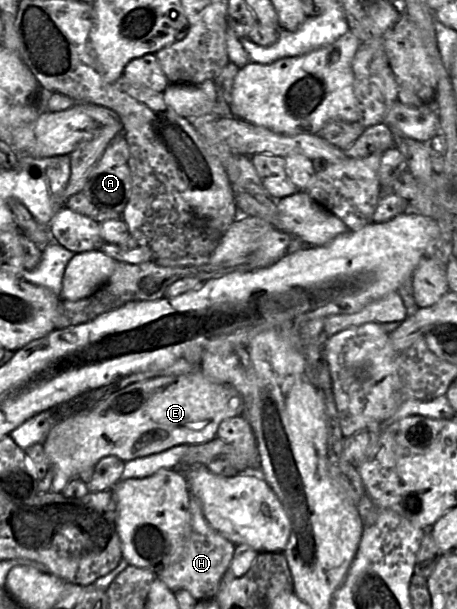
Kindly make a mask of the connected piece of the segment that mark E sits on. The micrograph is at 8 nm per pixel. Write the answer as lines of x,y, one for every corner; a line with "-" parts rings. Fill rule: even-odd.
200,370
179,374
148,378
117,390
98,402
90,411
78,414
53,426
42,445
54,469
49,492
61,493
68,481
90,467
100,459
114,455
124,462
181,444
201,444
217,436
219,424
226,418
242,415
243,398
231,385
216,382
205,376

